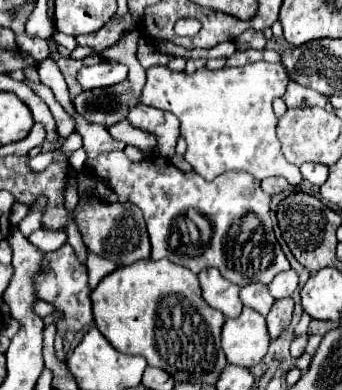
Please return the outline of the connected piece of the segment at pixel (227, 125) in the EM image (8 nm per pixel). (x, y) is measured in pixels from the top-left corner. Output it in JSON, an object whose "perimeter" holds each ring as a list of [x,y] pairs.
{"perimeter":[[[259,61],[244,67],[222,67],[218,71],[202,67],[194,75],[174,73],[168,67],[154,65],[146,69],[146,77],[142,103],[162,111],[174,111],[180,119],[180,133],[188,143],[184,159],[204,179],[212,181],[226,171],[244,169],[260,181],[272,175],[282,175],[292,185],[304,181],[300,169],[282,157],[274,133],[278,119],[274,117],[272,101],[286,93],[290,81],[281,62]]]}

